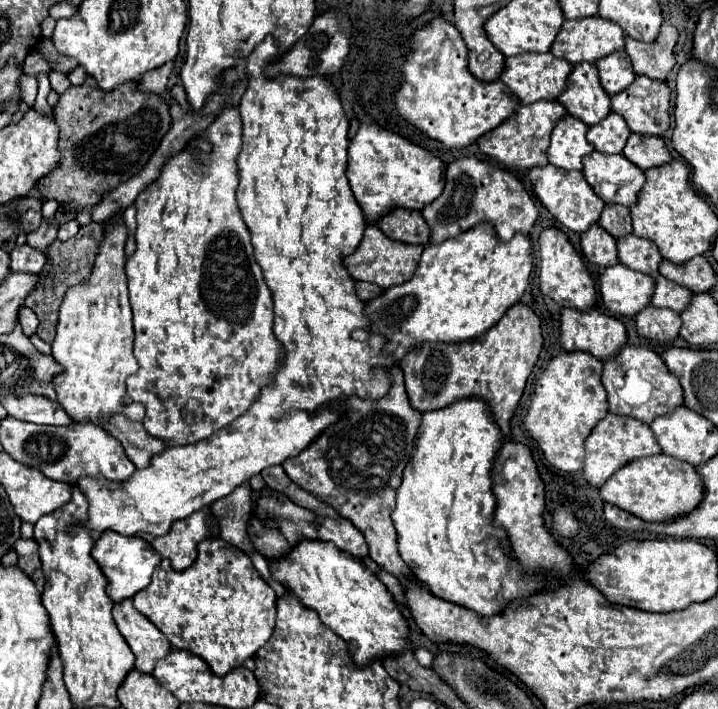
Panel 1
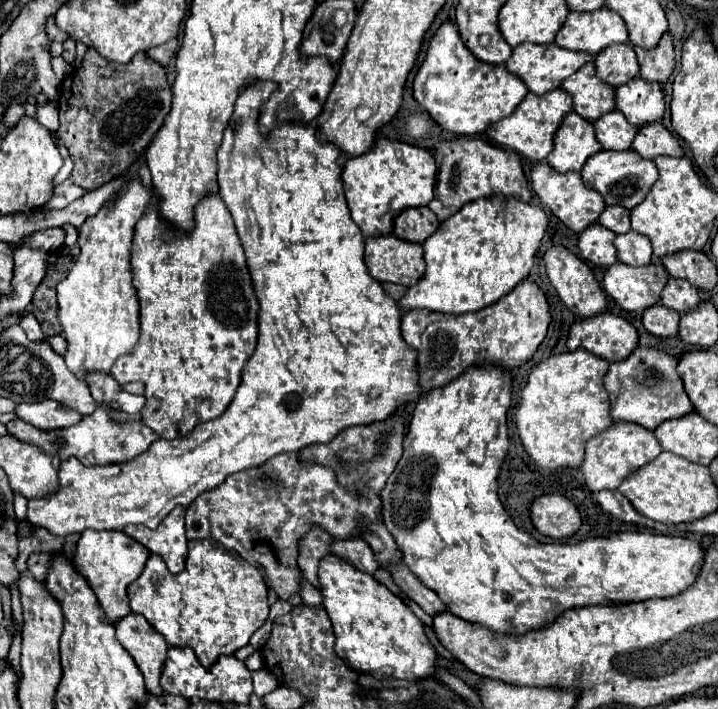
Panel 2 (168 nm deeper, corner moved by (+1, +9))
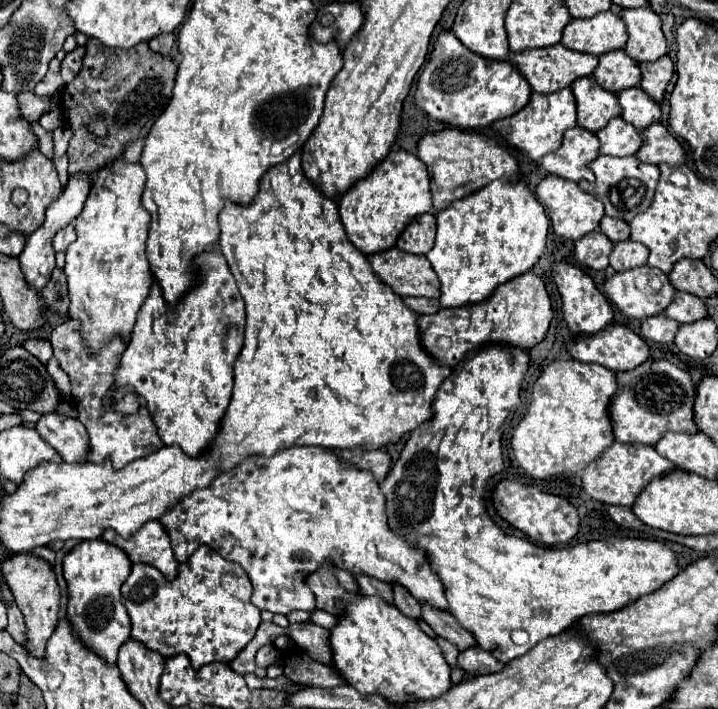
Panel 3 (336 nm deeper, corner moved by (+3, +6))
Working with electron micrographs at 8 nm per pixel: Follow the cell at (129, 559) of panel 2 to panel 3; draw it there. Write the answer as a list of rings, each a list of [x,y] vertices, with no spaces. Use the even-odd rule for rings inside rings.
[[[103,539],[81,541],[77,543],[63,559],[63,577],[67,581],[69,601],[67,601],[67,619],[73,633],[89,645],[101,659],[115,665],[119,645],[123,645],[131,635],[131,621],[121,605],[119,589],[131,573],[131,561],[125,553]]]

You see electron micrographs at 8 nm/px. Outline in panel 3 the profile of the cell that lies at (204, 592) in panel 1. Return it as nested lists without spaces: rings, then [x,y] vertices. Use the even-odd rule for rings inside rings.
[[[201,545],[187,563],[179,565],[179,573],[173,581],[167,581],[157,569],[151,565],[133,565],[131,575],[121,587],[121,603],[125,605],[131,617],[131,637],[143,643],[147,649],[161,653],[163,657],[173,657],[185,653],[191,659],[193,669],[199,669],[207,663],[221,661],[229,663],[237,657],[237,653],[253,639],[259,623],[261,611],[251,603],[251,581],[247,573],[227,559],[223,559],[217,551]]]

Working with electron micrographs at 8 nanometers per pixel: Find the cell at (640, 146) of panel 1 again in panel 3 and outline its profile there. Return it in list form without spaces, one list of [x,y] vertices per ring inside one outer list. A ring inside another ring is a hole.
[[[653,123],[641,131],[643,145],[637,151],[637,159],[643,163],[669,163],[669,165],[683,165],[685,163],[685,149],[681,143],[667,131],[665,125]]]

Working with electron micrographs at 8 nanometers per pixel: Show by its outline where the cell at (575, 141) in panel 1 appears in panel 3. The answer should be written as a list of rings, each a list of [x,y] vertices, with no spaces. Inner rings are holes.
[[[581,127],[567,129],[563,135],[563,143],[557,151],[543,157],[541,165],[547,173],[559,175],[571,181],[593,181],[593,173],[587,167],[599,155],[599,141],[597,135],[585,131]]]

